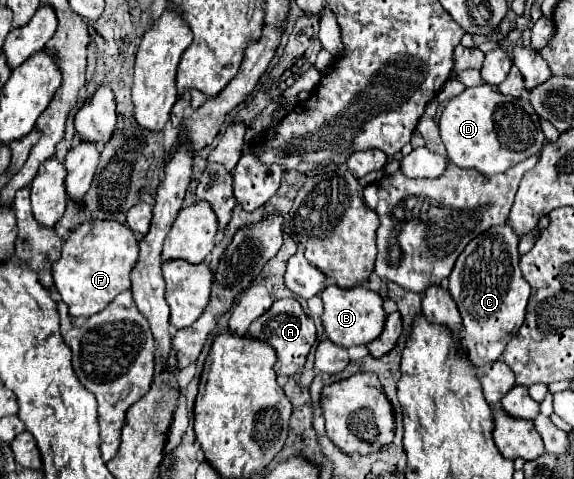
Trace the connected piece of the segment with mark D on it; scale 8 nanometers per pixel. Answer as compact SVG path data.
M490 85L468 87L460 95L450 99L446 109L442 111L438 127L440 127L440 137L442 137L446 151L448 151L448 161L452 161L454 165L458 165L462 169L476 169L482 175L504 173L512 165L516 165L532 155L538 155L544 141L546 141L542 127L540 127L540 117L536 115L532 105L526 99L502 95L502 93L494 91Z

